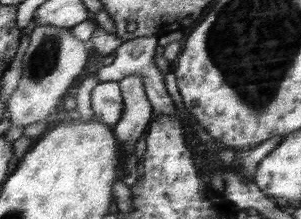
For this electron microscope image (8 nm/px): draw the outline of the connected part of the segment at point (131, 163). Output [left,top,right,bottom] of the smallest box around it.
[115,73,154,187]

